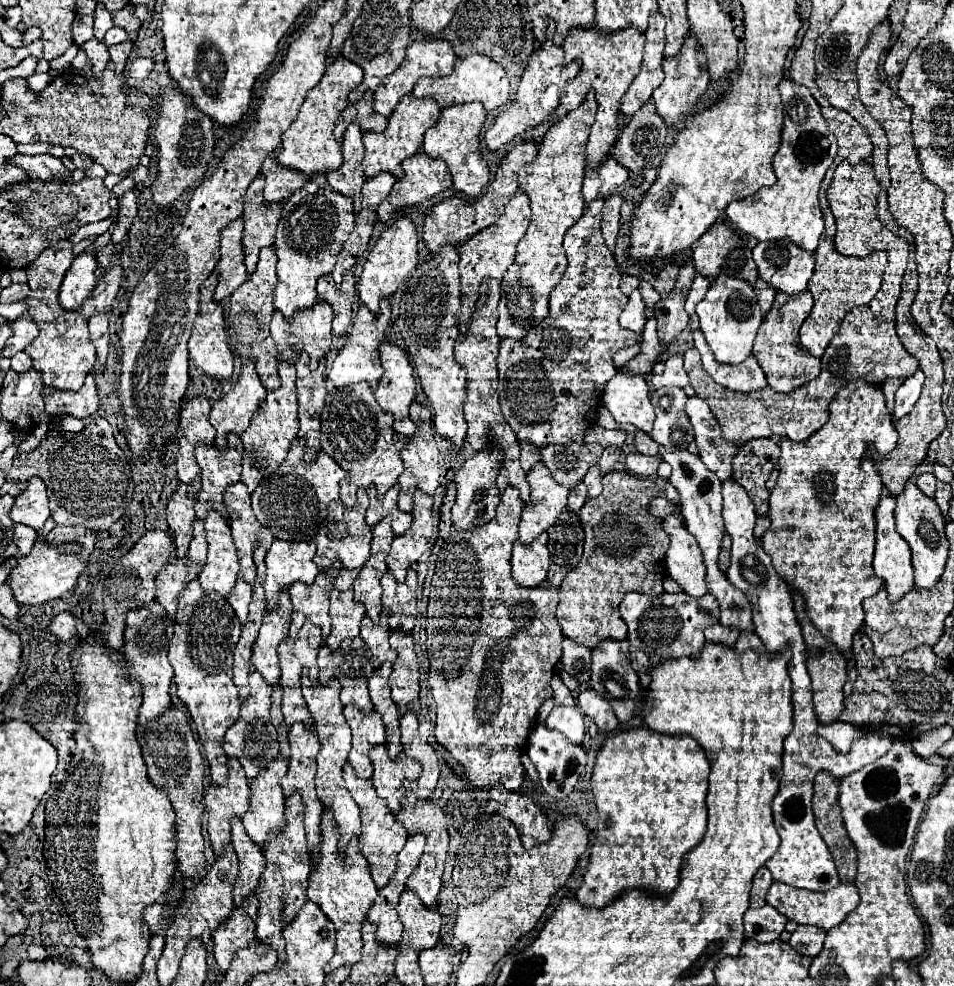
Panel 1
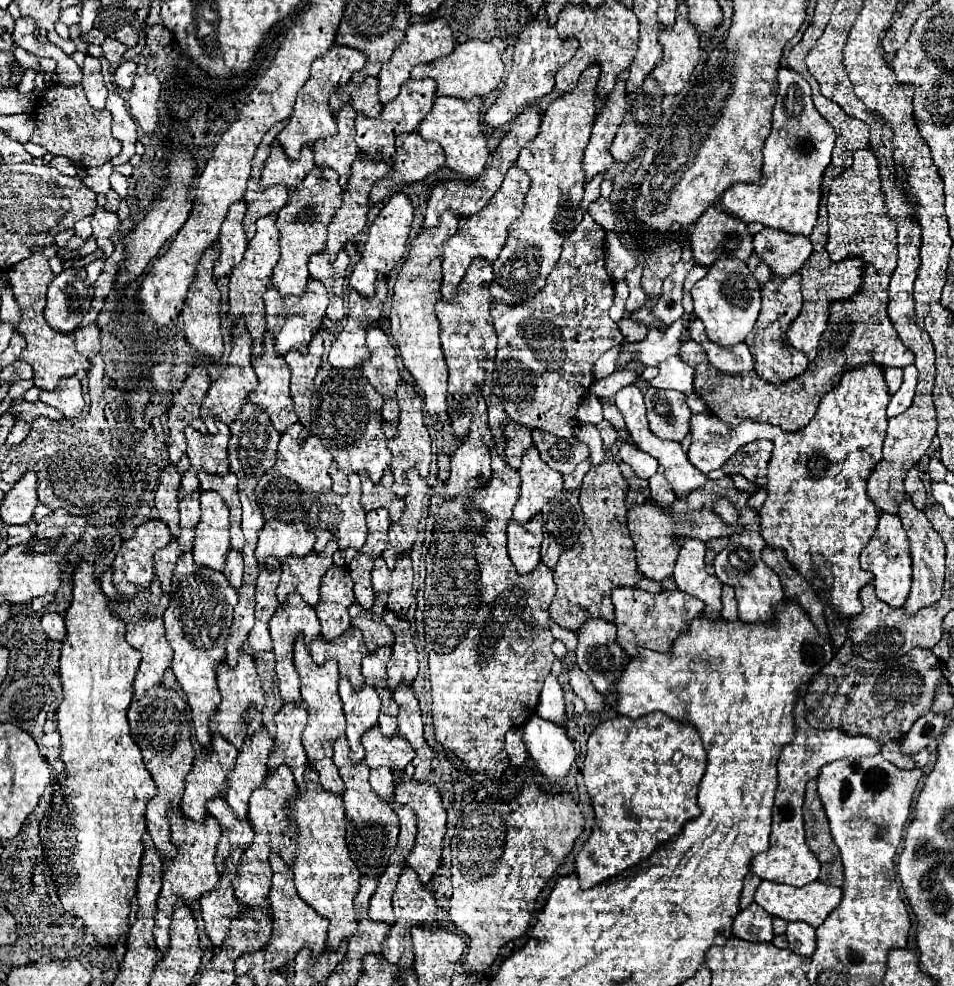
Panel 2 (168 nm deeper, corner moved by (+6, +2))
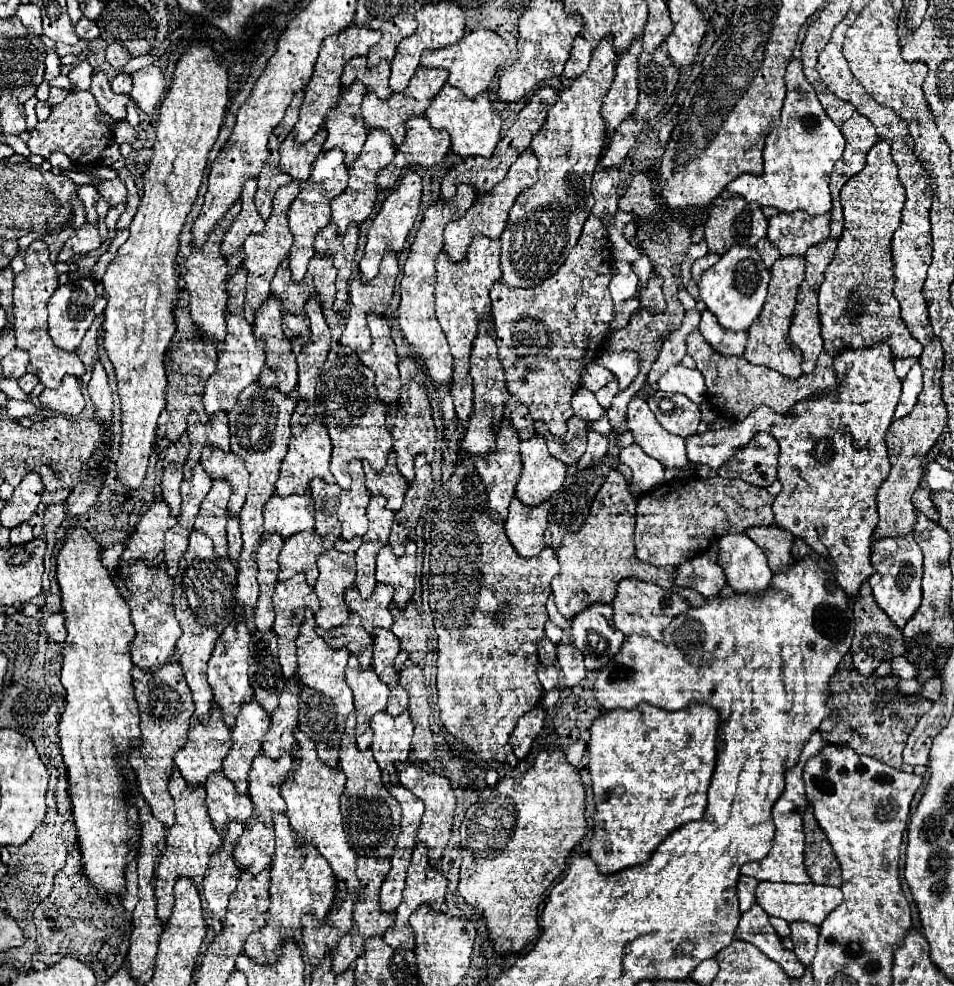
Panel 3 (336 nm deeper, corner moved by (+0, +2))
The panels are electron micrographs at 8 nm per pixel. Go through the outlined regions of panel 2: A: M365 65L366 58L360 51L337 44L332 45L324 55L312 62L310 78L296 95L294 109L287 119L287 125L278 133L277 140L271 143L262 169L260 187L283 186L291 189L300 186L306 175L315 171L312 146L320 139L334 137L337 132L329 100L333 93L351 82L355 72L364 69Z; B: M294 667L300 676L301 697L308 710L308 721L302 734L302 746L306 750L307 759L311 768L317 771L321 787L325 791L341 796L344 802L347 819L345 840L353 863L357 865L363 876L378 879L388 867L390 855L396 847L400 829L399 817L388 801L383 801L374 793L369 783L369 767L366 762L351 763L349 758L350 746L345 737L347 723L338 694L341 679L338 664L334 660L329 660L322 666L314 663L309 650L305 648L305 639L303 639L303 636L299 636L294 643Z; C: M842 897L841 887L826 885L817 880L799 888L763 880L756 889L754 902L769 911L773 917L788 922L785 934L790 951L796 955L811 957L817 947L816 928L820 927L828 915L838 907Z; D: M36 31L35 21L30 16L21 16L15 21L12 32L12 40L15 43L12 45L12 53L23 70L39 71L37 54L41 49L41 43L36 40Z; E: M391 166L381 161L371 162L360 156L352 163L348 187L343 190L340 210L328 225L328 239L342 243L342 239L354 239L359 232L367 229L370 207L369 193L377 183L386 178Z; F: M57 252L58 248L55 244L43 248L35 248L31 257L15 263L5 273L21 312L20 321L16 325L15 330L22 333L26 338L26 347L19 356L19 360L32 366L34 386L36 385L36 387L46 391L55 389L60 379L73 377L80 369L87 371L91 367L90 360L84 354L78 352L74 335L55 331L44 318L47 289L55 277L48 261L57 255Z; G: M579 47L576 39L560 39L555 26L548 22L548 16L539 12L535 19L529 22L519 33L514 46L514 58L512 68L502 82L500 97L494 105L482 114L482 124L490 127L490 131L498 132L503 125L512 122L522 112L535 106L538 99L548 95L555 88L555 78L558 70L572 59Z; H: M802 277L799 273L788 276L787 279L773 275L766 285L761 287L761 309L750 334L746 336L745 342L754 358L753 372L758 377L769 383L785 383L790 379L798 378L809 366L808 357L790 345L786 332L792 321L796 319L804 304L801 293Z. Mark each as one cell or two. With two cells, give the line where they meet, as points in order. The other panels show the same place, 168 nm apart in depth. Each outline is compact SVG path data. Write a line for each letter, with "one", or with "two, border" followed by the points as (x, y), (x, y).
A: two, border (277, 140), (283, 152), (293, 159), (300, 155), (300, 152), (306, 145), (311, 147)
B: two, border (344, 735), (342, 734), (333, 743), (332, 749), (333, 764), (344, 785), (342, 796)
C: two, border (788, 922), (800, 920), (807, 922), (815, 928)
D: two, border (15, 43), (26, 50), (36, 55)
E: one
F: one
G: one
H: one

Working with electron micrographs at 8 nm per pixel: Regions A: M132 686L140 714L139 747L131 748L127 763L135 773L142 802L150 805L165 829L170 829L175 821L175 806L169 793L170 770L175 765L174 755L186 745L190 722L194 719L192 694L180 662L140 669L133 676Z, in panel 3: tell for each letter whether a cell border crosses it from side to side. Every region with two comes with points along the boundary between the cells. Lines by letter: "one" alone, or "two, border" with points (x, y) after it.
A: one

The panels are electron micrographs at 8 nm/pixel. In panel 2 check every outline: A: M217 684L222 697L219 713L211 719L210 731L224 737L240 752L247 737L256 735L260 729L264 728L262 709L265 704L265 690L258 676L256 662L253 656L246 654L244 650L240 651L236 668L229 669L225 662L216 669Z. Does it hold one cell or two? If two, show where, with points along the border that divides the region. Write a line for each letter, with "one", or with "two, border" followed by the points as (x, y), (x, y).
A: one

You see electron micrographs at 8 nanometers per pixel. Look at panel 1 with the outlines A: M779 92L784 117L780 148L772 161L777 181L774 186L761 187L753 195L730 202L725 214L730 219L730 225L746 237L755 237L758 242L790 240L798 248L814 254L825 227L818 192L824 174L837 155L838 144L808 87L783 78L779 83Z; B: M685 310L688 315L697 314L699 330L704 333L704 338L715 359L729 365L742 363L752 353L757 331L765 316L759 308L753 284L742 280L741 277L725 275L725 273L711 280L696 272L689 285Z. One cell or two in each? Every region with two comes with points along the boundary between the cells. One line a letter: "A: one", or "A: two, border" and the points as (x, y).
A: one
B: two, border (711, 280), (706, 292), (694, 307), (695, 313)

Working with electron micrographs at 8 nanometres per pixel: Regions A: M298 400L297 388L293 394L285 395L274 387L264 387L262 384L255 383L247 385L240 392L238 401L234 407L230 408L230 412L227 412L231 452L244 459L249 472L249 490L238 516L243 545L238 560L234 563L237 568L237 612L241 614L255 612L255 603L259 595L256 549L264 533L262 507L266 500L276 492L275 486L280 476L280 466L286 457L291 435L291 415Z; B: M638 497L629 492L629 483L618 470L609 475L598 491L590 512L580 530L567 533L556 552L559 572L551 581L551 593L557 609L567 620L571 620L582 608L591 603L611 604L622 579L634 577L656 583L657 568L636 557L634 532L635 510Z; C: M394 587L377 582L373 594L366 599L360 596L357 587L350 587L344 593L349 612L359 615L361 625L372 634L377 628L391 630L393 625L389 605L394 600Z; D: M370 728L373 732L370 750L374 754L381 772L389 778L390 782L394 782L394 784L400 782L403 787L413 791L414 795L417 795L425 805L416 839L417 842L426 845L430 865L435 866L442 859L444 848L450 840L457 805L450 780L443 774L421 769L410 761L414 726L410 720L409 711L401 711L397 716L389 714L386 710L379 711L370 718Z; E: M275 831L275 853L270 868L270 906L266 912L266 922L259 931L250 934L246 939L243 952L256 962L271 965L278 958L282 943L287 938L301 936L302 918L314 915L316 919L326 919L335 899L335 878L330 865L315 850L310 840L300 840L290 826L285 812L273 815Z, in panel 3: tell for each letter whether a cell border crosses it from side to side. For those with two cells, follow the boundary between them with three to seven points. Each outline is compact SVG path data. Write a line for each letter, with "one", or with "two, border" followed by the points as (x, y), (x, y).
A: one
B: one
C: one
D: two, border (409, 759), (400, 761), (395, 766), (399, 781)
E: one

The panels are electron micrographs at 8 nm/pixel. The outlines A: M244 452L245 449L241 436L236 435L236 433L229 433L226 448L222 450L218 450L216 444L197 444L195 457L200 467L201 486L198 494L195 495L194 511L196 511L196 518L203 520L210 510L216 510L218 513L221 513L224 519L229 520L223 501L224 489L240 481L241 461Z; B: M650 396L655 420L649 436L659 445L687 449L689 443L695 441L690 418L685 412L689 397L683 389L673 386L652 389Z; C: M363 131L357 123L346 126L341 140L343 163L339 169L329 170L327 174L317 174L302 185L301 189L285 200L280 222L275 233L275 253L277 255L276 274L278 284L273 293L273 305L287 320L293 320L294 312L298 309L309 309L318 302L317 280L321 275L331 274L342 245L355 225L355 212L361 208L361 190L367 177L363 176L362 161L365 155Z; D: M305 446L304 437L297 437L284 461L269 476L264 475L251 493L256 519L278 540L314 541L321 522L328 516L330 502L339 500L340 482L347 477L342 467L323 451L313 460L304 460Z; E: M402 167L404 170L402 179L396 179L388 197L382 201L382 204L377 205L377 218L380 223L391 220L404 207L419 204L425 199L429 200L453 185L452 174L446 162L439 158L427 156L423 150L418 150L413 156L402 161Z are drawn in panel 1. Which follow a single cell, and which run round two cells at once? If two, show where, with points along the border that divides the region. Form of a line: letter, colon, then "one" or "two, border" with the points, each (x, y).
A: one
B: one
C: two, border (326, 174), (325, 179), (328, 184), (335, 191), (341, 192), (352, 200), (354, 212)
D: one
E: one

